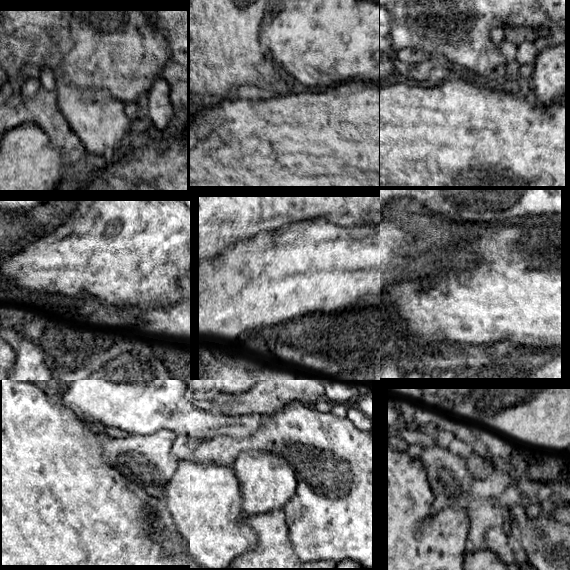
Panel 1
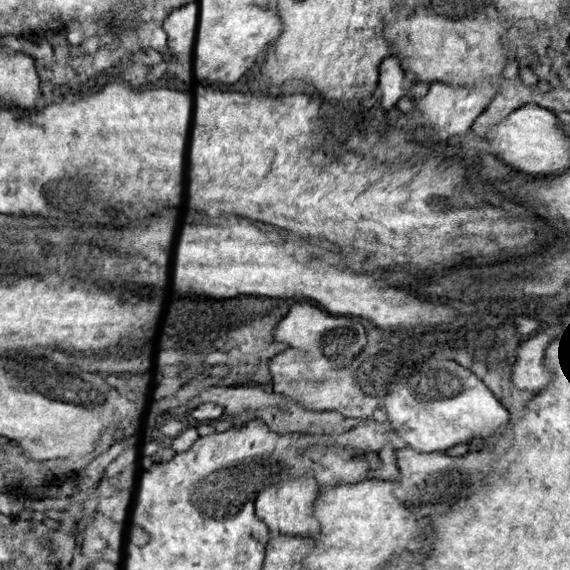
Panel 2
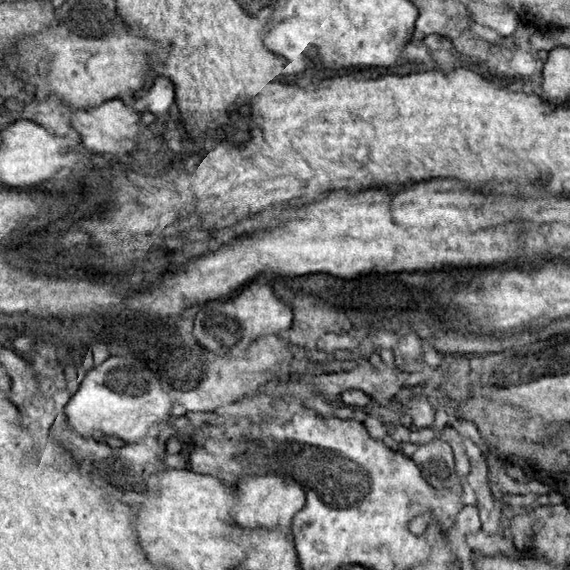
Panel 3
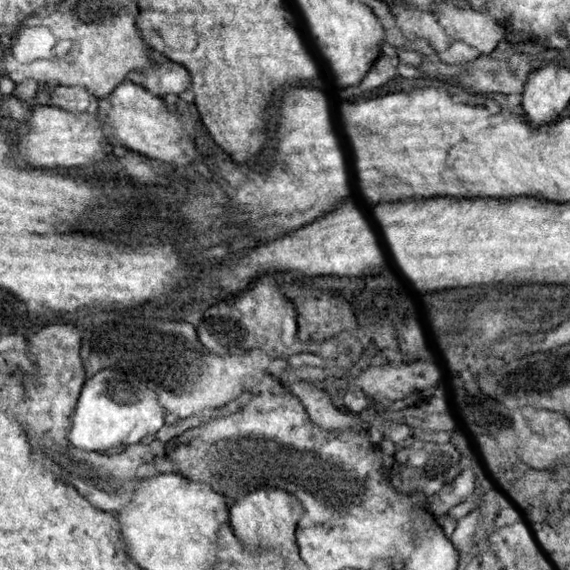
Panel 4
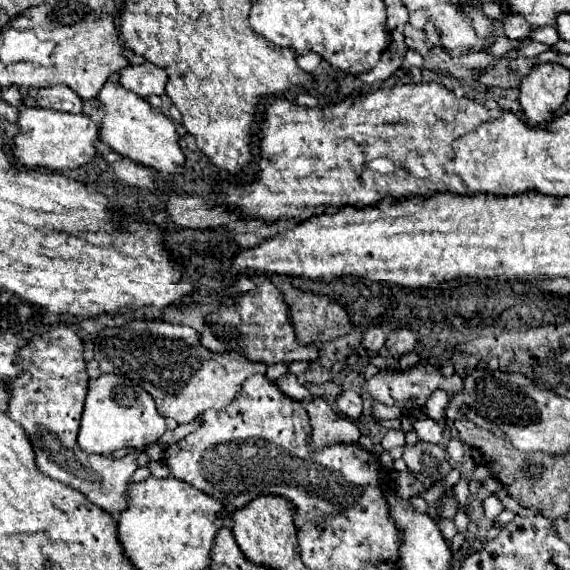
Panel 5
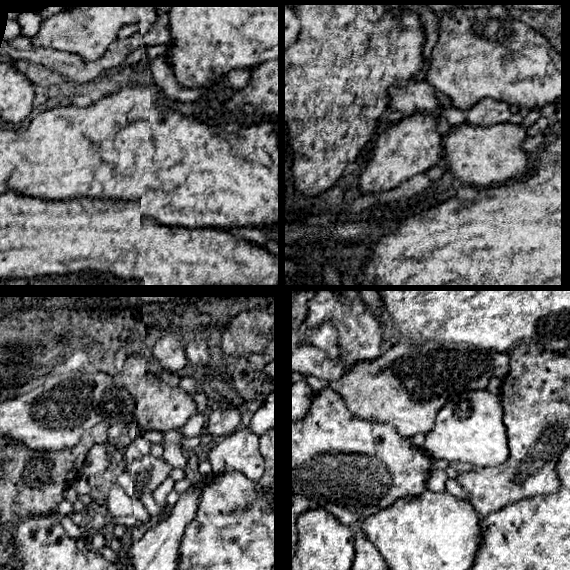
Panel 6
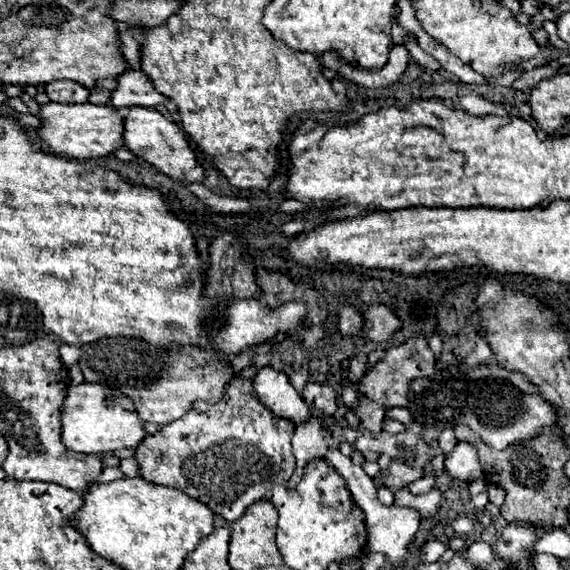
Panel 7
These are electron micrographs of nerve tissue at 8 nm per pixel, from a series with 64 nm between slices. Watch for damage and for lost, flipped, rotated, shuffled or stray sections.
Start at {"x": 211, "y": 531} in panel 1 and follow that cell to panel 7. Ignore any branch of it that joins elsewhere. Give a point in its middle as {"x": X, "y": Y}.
{"x": 136, "y": 524}

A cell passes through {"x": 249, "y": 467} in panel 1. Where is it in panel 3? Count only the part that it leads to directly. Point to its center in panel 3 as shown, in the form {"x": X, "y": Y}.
{"x": 262, "y": 502}

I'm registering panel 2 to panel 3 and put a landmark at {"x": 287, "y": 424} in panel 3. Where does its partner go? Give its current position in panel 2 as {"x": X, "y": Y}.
{"x": 273, "y": 434}

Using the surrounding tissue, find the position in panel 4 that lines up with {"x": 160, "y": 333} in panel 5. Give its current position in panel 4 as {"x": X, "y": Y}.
{"x": 157, "y": 328}

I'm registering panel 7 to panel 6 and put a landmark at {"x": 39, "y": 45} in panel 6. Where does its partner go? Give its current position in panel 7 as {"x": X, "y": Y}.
{"x": 522, "y": 50}

